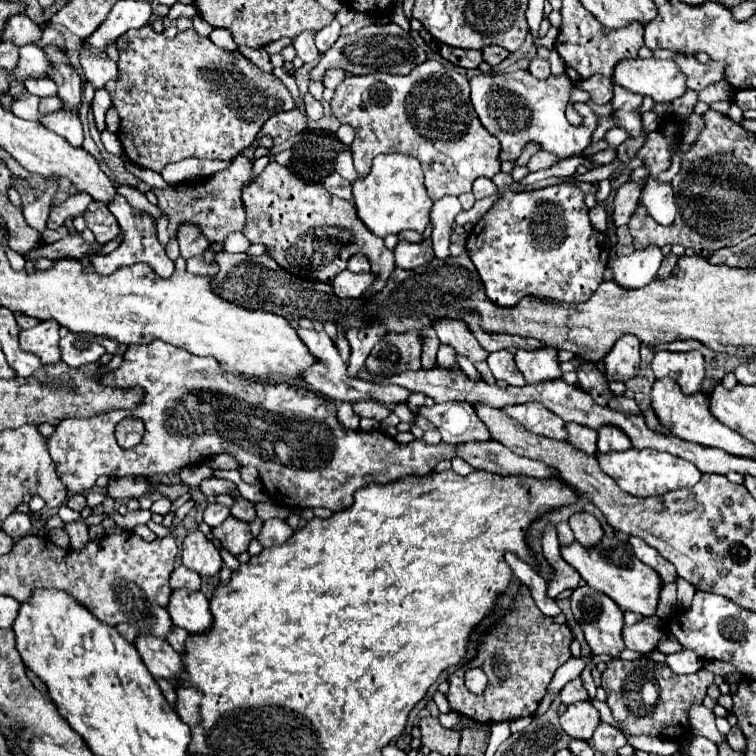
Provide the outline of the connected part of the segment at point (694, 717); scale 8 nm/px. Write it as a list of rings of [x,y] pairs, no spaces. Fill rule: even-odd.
[[[698,704],[698,706],[692,706],[690,714],[690,732],[694,736],[706,736],[710,738],[714,744],[722,744],[726,742],[726,736],[722,736],[718,730],[716,730],[716,724],[714,724],[714,712],[708,710],[706,706]]]

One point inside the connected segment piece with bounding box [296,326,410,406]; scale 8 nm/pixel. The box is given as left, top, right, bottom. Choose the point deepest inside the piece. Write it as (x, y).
(328, 377)

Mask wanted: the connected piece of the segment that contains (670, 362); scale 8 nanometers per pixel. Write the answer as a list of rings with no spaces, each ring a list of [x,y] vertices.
[[[656,352],[652,358],[652,370],[656,378],[670,376],[680,384],[680,390],[684,394],[694,394],[700,390],[700,384],[704,380],[704,358],[700,352]]]

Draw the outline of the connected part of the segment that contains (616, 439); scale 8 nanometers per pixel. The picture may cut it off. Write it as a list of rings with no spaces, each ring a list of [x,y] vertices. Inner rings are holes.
[[[602,426],[598,428],[598,452],[606,454],[612,450],[628,450],[632,448],[630,438],[622,434],[622,430],[616,430],[614,426]]]

